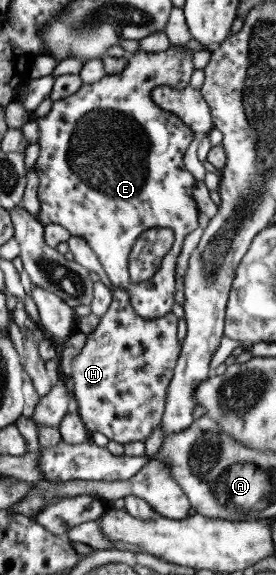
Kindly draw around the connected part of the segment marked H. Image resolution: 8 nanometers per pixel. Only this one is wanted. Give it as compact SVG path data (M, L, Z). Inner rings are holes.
M113 286L111 295L111 303L108 304L106 312L99 318L98 325L86 337L86 343L84 343L80 353L72 358L70 376L64 377L67 377L69 391L72 392L72 396L78 403L78 414L80 414L80 418L82 418L82 422L84 422L85 428L89 433L97 431L108 438L108 441L114 441L122 445L134 441L144 442L152 433L152 429L160 423L162 412L164 411L164 400L166 399L166 386L168 386L172 378L173 367L181 349L181 344L178 343L177 337L177 318L170 312L154 320L141 319L131 307L128 292L124 288Z

